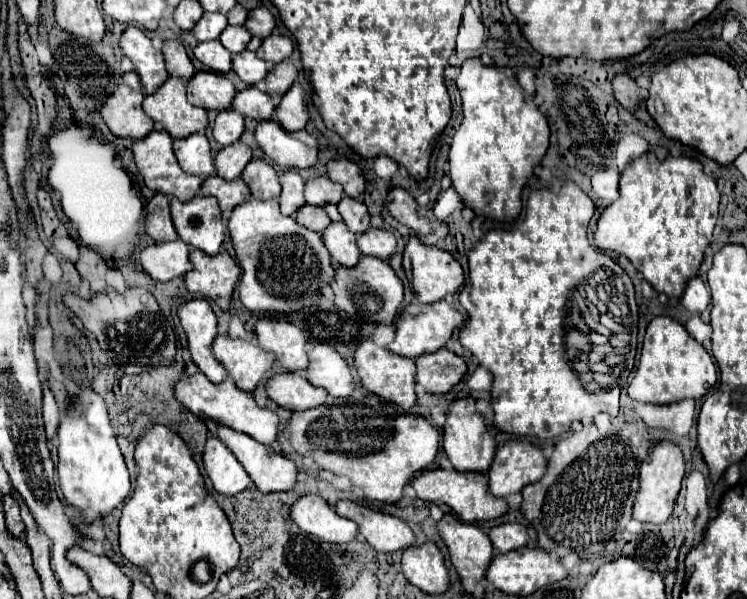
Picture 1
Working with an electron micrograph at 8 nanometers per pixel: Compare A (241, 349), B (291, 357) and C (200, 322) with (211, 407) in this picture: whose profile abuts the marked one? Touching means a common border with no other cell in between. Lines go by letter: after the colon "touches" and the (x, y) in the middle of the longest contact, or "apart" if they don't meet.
A: touches (237, 386)
B: apart
C: touches (212, 381)

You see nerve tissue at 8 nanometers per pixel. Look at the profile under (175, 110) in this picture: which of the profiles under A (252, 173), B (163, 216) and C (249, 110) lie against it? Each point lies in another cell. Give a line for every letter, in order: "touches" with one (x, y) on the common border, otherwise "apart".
A: apart
B: apart
C: apart

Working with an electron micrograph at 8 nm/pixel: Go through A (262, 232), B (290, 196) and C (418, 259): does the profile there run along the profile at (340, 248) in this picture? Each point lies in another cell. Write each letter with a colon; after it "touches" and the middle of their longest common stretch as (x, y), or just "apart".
A: touches (326, 248)
B: apart
C: apart

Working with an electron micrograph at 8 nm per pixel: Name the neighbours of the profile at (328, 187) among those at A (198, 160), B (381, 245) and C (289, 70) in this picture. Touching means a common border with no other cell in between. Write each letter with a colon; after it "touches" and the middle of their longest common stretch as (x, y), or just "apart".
A: apart
B: apart
C: apart

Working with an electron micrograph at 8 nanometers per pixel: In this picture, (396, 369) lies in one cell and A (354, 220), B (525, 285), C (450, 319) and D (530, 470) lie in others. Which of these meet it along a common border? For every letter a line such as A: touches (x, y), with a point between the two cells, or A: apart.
A: apart
B: apart
C: touches (399, 355)
D: apart

